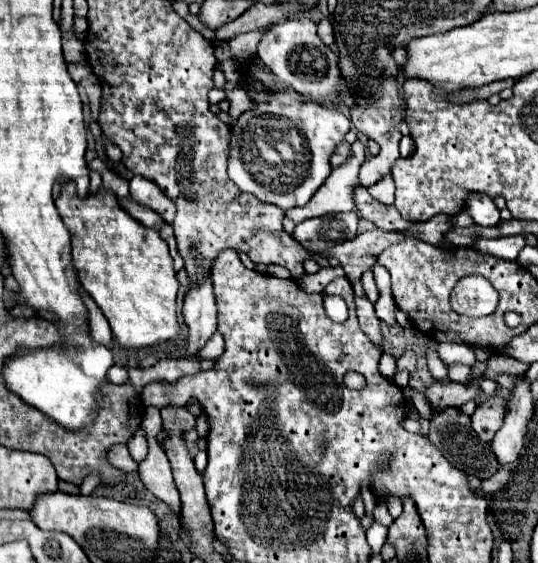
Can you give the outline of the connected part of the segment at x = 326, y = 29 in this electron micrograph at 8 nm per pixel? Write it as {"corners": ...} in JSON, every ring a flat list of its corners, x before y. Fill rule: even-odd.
{"corners":[[323,19,323,21,317,25,317,31,319,31,321,41,323,41,327,47,335,43,335,37,333,37,333,25,331,25,329,19]]}

